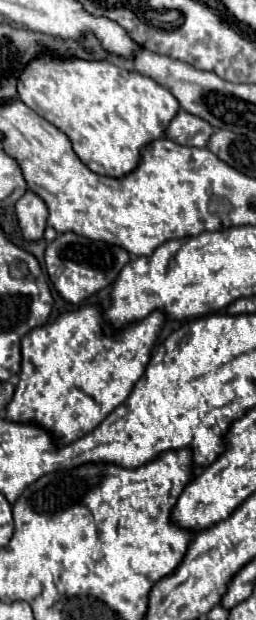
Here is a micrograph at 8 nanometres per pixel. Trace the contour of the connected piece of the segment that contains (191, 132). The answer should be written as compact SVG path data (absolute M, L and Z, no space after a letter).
M37 59L21 75L17 89L27 107L71 139L73 151L91 171L113 179L135 171L143 161L145 147L165 137L165 131L169 139L189 147L207 147L215 133L203 119L179 111L179 101L157 81L109 61L77 59L77 63L57 63L57 59Z

